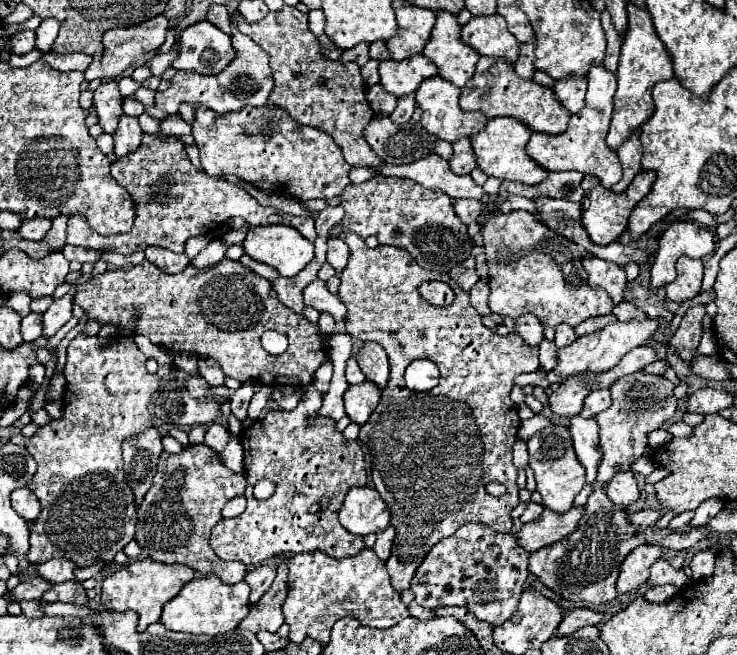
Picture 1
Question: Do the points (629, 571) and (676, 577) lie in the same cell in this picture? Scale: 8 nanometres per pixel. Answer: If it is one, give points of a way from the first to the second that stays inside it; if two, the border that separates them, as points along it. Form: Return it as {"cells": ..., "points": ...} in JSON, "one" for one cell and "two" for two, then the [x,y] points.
{"cells":"two","points":[[647,583],[650,577],[650,568],[652,567],[652,564],[654,564],[656,560],[661,559]]}

